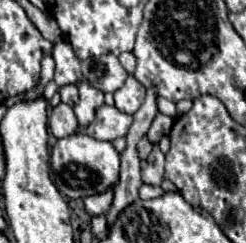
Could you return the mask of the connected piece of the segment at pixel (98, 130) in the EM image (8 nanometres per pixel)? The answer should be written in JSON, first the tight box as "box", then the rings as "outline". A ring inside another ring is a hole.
{"box":[81,106,133,140],"outline":[[[101,106],[97,110],[97,116],[95,116],[95,122],[81,130],[97,140],[115,140],[119,136],[125,136],[129,126],[133,122],[133,116],[131,114],[125,114],[121,110],[117,110],[115,106]]]}

